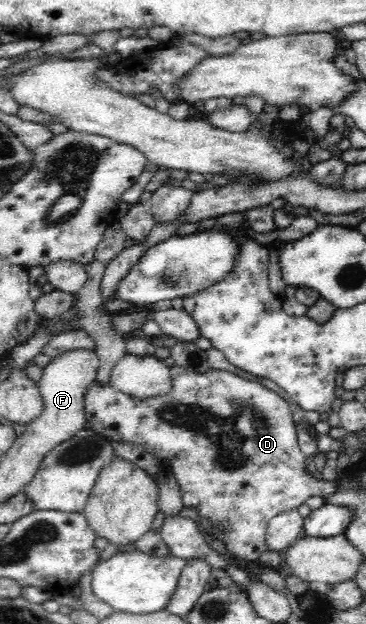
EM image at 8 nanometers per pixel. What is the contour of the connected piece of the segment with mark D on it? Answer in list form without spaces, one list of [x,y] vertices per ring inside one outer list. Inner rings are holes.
[[[179,365],[170,367],[170,390],[166,394],[154,395],[151,398],[135,399],[121,391],[114,389],[110,384],[101,385],[94,381],[87,390],[84,398],[84,409],[86,414],[86,421],[91,424],[92,430],[101,433],[103,436],[119,442],[133,442],[143,446],[147,452],[157,457],[163,468],[173,471],[173,475],[177,478],[177,483],[181,487],[181,497],[183,497],[183,506],[195,506],[195,510],[199,512],[199,516],[207,516],[213,520],[213,524],[219,524],[225,528],[223,532],[223,542],[227,546],[228,552],[241,556],[245,561],[258,562],[259,556],[266,550],[266,536],[268,522],[281,511],[293,510],[294,507],[301,506],[310,496],[323,496],[324,502],[326,498],[333,496],[337,490],[341,490],[341,477],[335,481],[325,481],[317,474],[311,474],[305,469],[305,459],[303,452],[300,450],[300,443],[298,439],[297,426],[293,420],[293,413],[285,399],[283,399],[277,392],[265,387],[261,382],[247,380],[234,373],[225,370],[217,370],[211,368],[204,373],[188,371]]]

